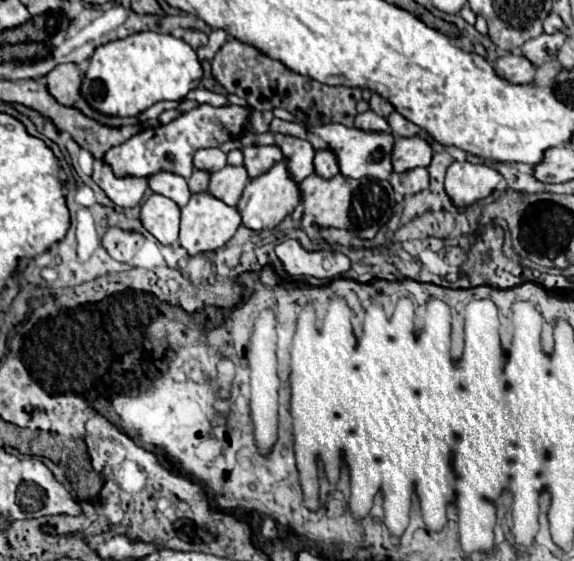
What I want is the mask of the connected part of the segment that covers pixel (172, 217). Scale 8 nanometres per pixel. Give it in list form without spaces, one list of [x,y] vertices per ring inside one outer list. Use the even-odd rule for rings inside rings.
[[[152,193],[140,211],[140,219],[144,227],[162,243],[172,245],[178,241],[178,221],[180,221],[180,207],[174,205],[168,197],[160,193]]]

